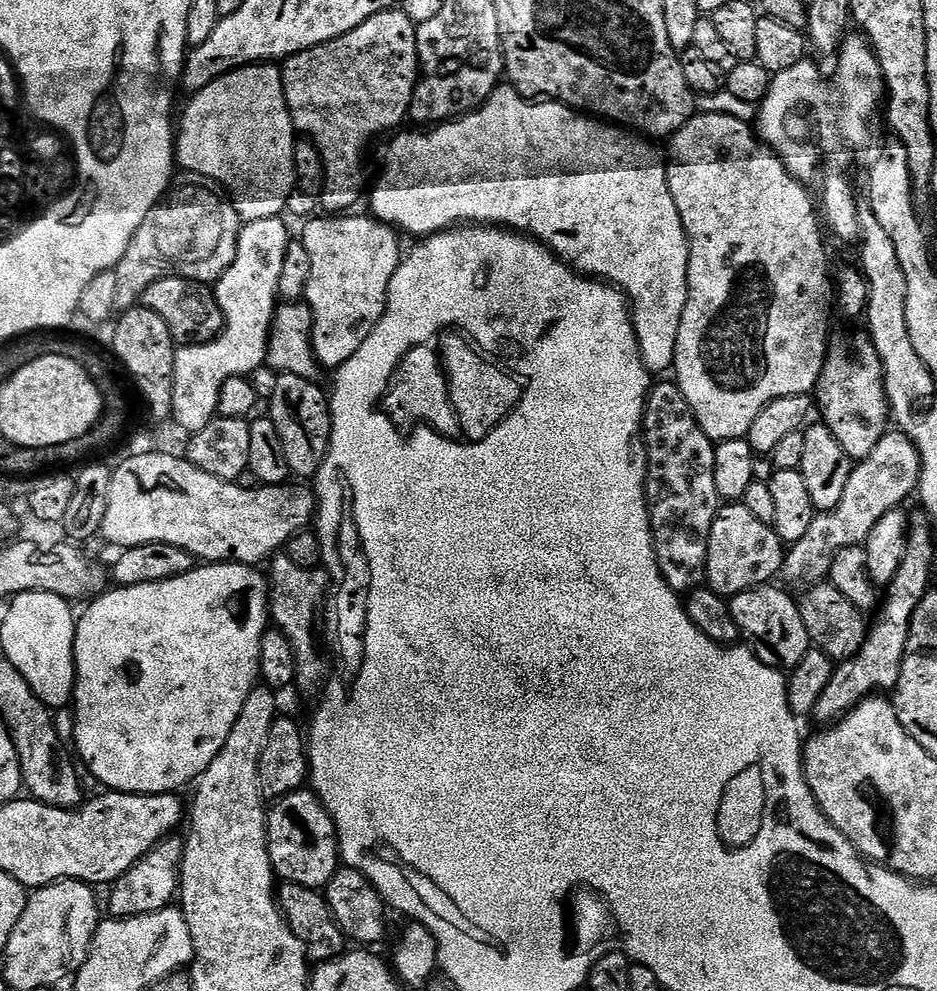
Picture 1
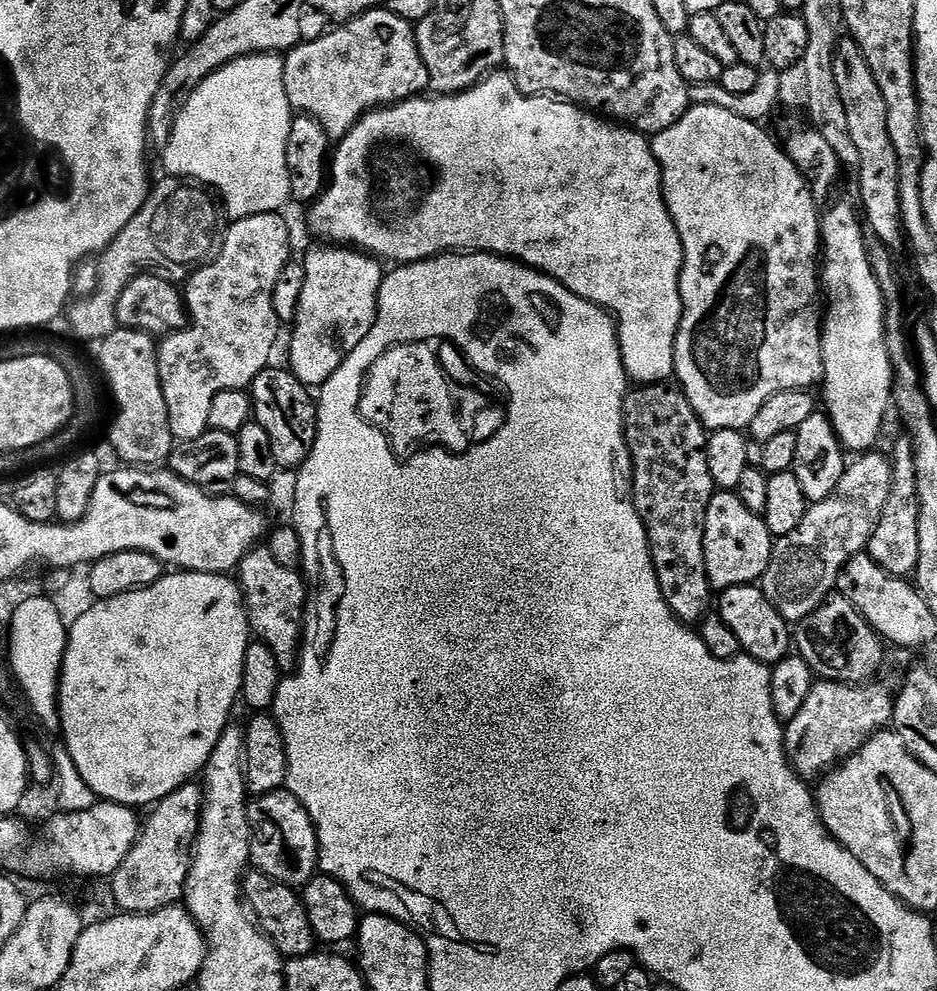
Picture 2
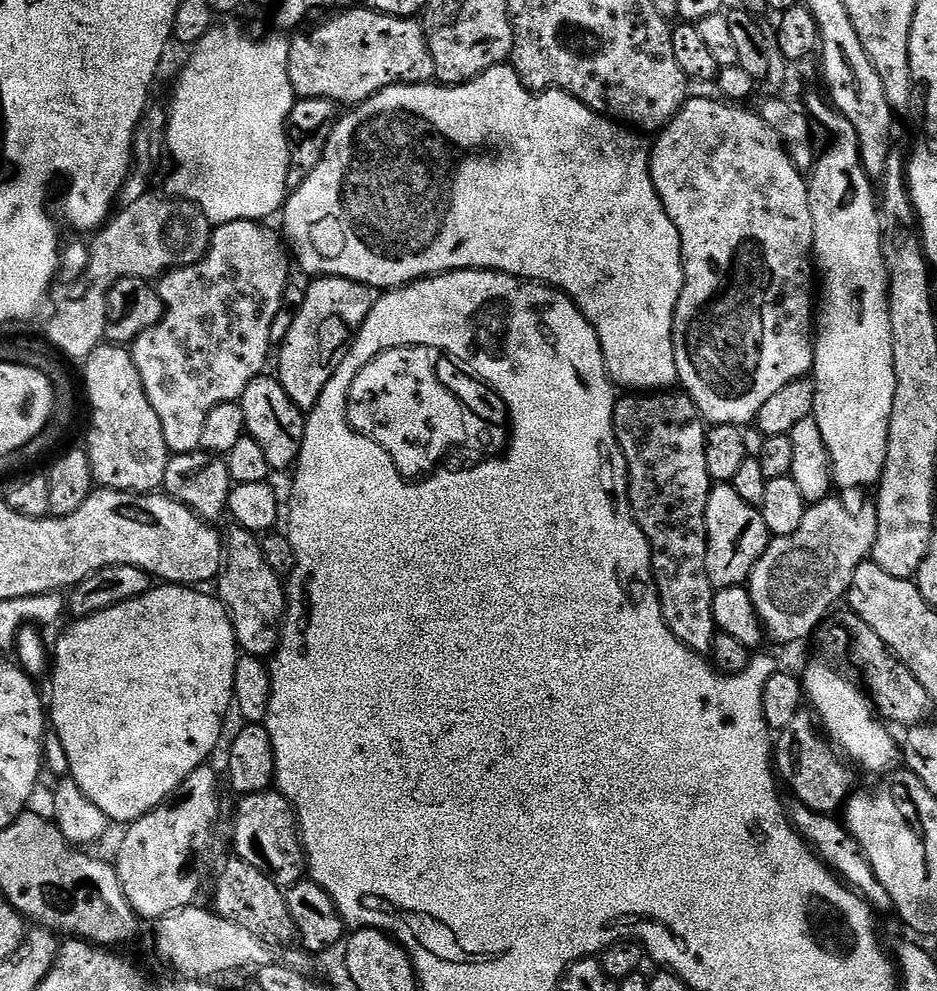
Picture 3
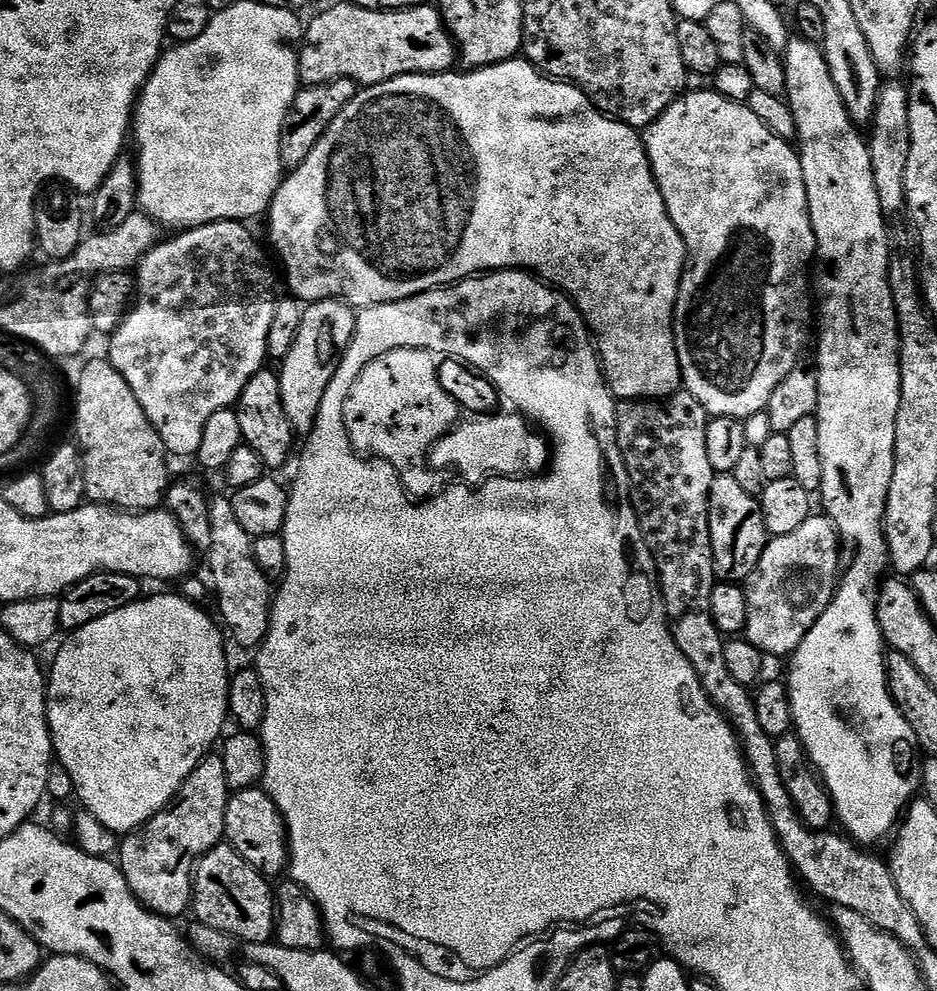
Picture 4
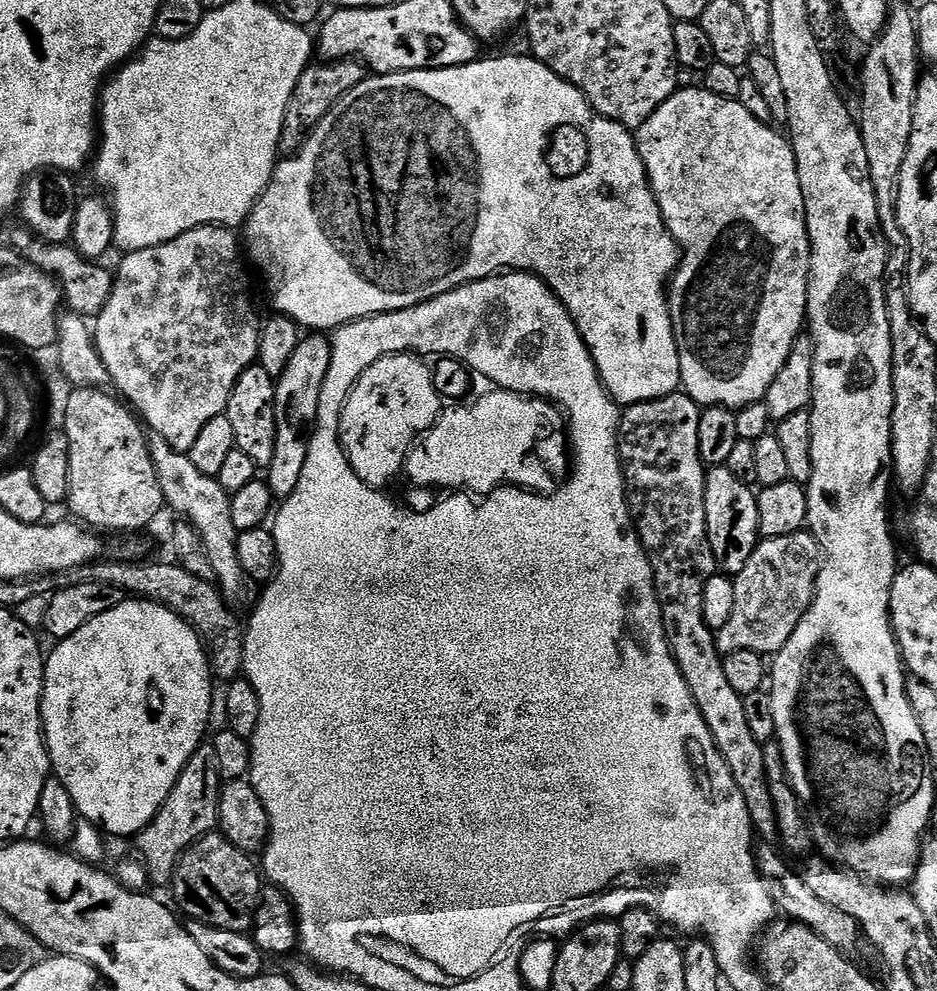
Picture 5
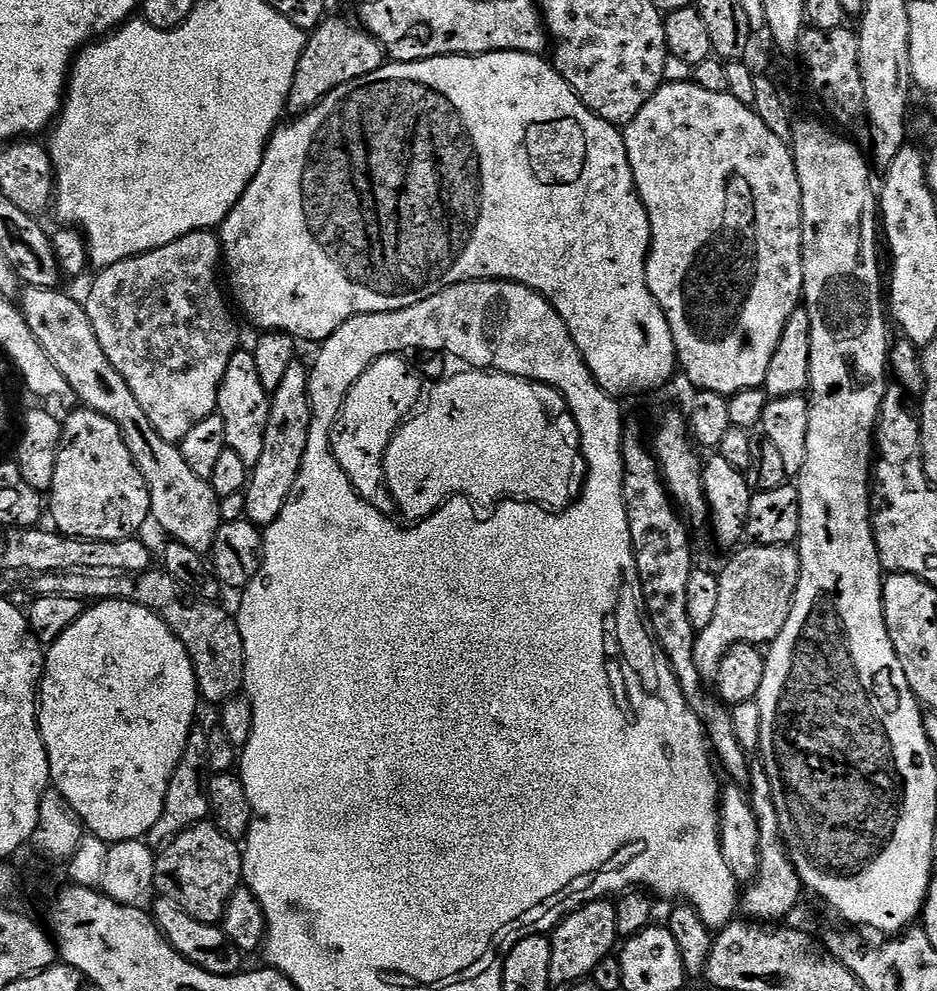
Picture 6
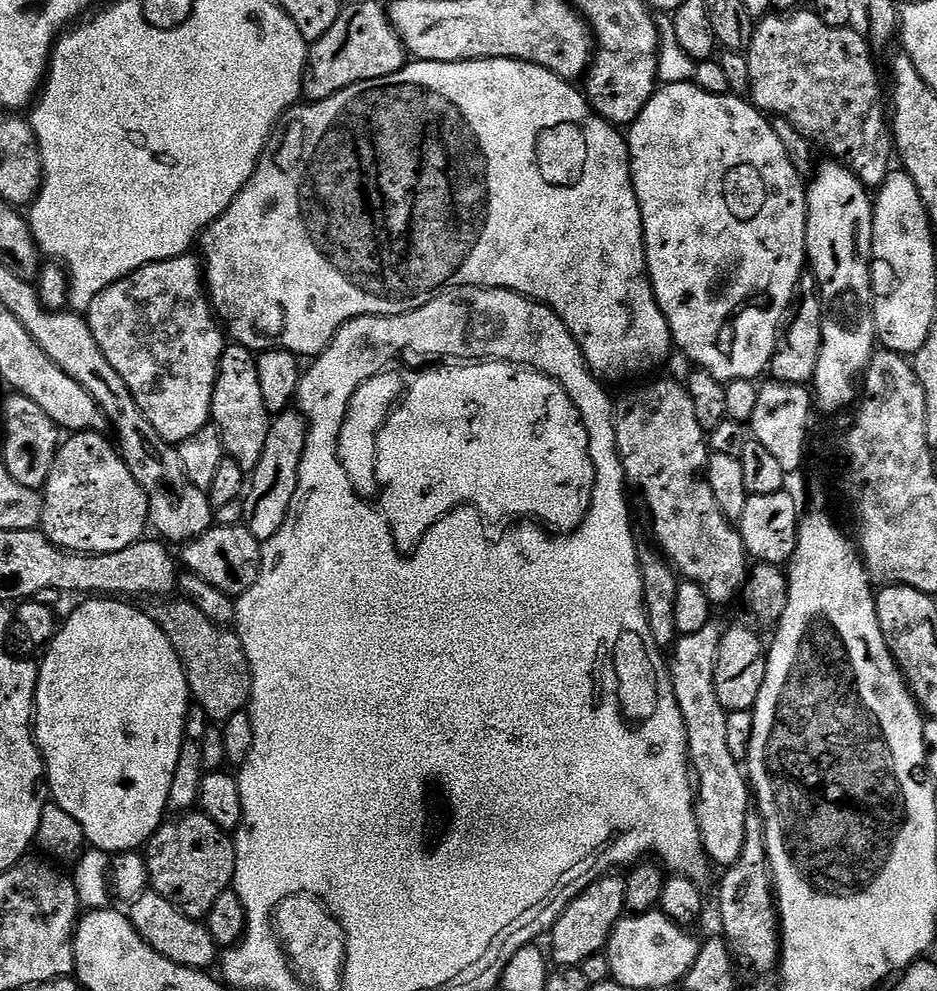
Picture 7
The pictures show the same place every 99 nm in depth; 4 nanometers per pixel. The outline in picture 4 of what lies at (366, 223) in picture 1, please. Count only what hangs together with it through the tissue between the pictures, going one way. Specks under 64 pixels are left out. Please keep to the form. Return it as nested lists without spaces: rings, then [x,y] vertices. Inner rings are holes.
[[[339,298],[311,301],[301,311],[300,325],[292,340],[290,354],[286,354],[278,368],[282,406],[297,433],[311,432],[322,406],[322,394],[326,394],[326,386],[330,386],[330,378],[334,378],[336,365],[356,333],[357,319],[357,309]]]

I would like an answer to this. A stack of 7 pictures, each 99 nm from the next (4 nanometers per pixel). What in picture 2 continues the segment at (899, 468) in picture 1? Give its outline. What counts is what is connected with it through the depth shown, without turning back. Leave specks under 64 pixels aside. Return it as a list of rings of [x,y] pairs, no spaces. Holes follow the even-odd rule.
[[[864,454],[859,457],[857,464],[849,463],[844,469],[842,482],[821,504],[813,504],[809,507],[806,518],[802,520],[802,526],[790,536],[781,536],[775,541],[772,550],[772,561],[764,572],[762,587],[764,597],[769,600],[790,622],[807,621],[808,617],[826,602],[829,596],[837,591],[836,583],[850,558],[854,558],[859,552],[867,549],[872,535],[876,533],[876,527],[880,519],[884,517],[884,507],[890,498],[892,490],[892,461],[887,455]]]

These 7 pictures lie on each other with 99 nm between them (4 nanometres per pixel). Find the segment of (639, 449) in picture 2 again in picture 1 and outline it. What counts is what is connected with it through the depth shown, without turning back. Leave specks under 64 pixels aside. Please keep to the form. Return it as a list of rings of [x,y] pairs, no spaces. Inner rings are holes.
[[[657,383],[648,393],[644,407],[642,439],[648,452],[648,473],[644,479],[644,497],[648,503],[648,517],[652,523],[652,541],[662,578],[678,594],[687,594],[701,587],[708,579],[708,543],[716,514],[722,507],[718,486],[714,486],[714,454],[716,444],[709,438],[690,410],[690,402],[682,394],[680,385]]]

